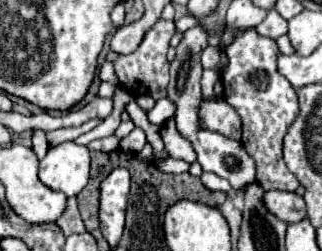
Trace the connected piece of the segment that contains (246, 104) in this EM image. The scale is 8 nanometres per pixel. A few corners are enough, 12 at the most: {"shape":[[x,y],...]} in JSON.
{"shape":[[249,27],[225,47],[225,101],[263,189],[295,191],[283,137],[295,89],[277,41]]}

